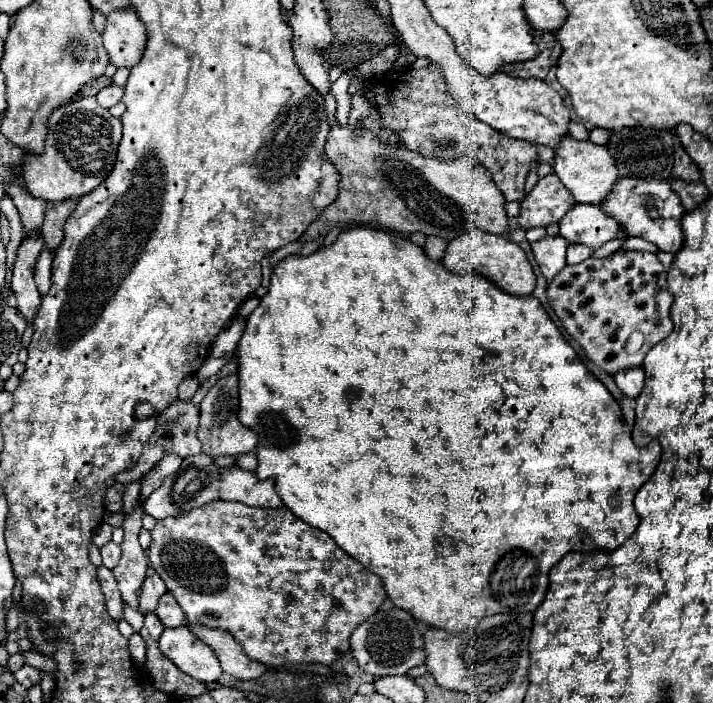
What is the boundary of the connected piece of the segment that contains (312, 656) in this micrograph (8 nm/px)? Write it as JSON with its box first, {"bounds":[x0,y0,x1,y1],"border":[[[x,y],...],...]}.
{"bounds":[148,500,386,666],"border":[[[216,500],[216,502],[208,502],[200,508],[194,508],[182,516],[158,520],[156,526],[150,530],[150,536],[152,536],[152,544],[148,548],[148,560],[154,566],[154,570],[162,576],[162,580],[166,582],[168,592],[174,594],[176,602],[182,606],[186,620],[190,624],[200,622],[210,628],[220,628],[220,630],[230,632],[242,644],[244,652],[250,658],[260,660],[262,664],[268,664],[268,666],[284,666],[284,664],[300,664],[300,662],[304,662],[304,664],[310,664],[310,662],[332,664],[332,662],[336,662],[350,650],[350,644],[348,644],[350,634],[368,616],[372,616],[380,608],[380,604],[386,600],[386,592],[384,592],[384,586],[378,580],[378,576],[374,576],[362,564],[354,562],[350,556],[346,556],[346,552],[342,552],[334,544],[334,540],[330,540],[330,536],[326,532],[308,526],[304,520],[294,516],[286,506],[280,506],[276,510],[274,508],[250,508],[250,506],[238,504],[238,502]]]}

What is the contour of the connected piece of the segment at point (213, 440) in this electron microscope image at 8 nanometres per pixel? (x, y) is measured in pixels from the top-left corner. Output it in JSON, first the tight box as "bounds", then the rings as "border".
{"bounds":[198,372,256,456],"border":[[[238,372],[218,378],[218,382],[210,386],[208,394],[200,404],[198,438],[202,442],[202,452],[208,456],[220,456],[220,454],[240,456],[256,448],[256,434],[238,420]]]}

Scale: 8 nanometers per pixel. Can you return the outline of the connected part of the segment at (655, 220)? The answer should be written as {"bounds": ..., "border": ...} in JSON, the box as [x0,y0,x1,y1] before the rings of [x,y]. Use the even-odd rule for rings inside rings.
{"bounds":[600,178,684,254],"border":[[[622,178],[616,186],[610,198],[606,198],[600,208],[610,214],[618,224],[624,228],[624,232],[630,232],[630,236],[640,236],[644,240],[650,240],[660,250],[676,254],[684,244],[684,232],[682,232],[682,218],[684,208],[680,202],[680,196],[670,188],[668,182],[660,180],[638,180],[638,178]]]}

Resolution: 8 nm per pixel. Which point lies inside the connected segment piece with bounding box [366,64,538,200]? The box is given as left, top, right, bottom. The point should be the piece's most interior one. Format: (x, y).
(428, 121)

